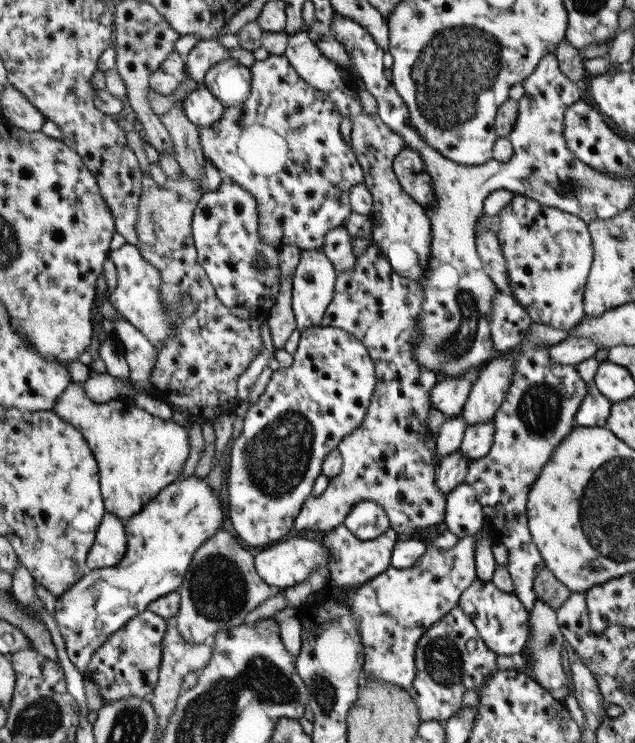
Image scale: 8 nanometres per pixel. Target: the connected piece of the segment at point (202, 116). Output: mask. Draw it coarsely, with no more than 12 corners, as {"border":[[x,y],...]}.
{"border":[[205,87],[188,92],[182,107],[196,127],[211,126],[225,109]]}

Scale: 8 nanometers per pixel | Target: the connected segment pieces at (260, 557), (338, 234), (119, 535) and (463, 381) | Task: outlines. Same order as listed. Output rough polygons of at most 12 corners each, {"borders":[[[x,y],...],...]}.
{"borders":[[[292,537],[254,552],[256,575],[272,588],[327,568],[320,539]],[[343,226],[324,236],[322,253],[336,272],[355,264]],[[104,512],[87,551],[88,570],[108,570],[126,551],[123,522]],[[440,378],[430,405],[444,419],[459,415],[472,382]]]}

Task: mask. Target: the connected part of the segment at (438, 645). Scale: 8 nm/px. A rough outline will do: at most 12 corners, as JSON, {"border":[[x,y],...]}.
{"border":[[456,606],[418,640],[407,690],[421,721],[447,720],[495,672]]}

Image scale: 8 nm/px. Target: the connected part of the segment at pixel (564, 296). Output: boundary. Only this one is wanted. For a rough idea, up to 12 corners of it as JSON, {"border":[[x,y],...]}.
{"border":[[514,194],[496,235],[536,323],[582,318],[586,224]]}

